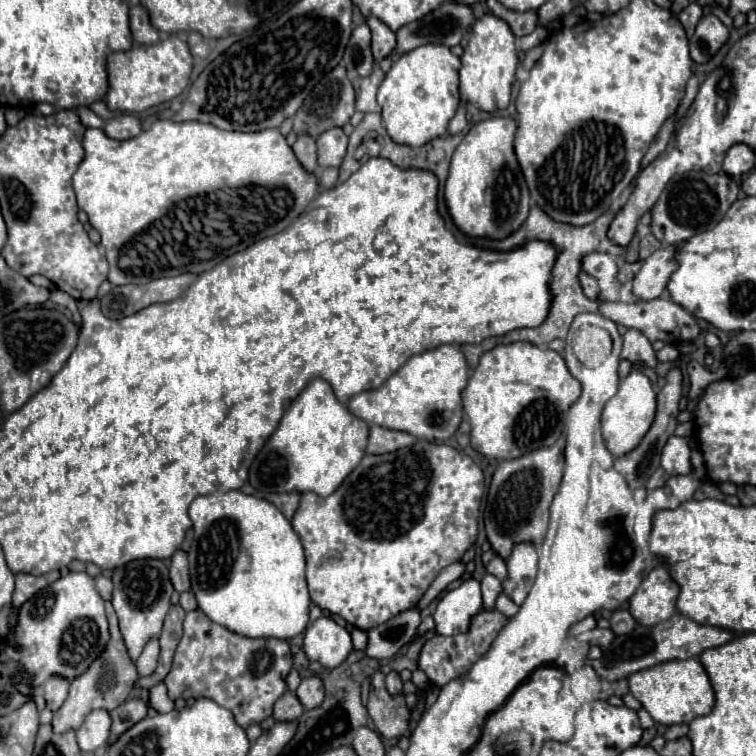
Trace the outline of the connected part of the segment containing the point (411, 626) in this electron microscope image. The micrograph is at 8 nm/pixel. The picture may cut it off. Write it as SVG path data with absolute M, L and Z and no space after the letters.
M416 608L406 610L390 618L372 630L368 630L366 656L370 658L388 658L394 656L404 644L416 638L416 626L420 624L420 614Z

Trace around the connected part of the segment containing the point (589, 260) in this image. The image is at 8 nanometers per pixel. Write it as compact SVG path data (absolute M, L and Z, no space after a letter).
M592 252L582 258L582 270L588 272L594 278L602 276L612 276L618 270L618 262L614 256L604 254L604 252Z

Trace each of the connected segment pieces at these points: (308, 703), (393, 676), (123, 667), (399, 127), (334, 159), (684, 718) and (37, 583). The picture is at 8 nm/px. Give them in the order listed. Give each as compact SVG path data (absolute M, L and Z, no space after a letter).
M312 676L312 678L304 678L296 690L298 700L302 702L302 706L306 710L318 708L324 702L324 686L320 682L320 678Z
M390 672L390 674L386 676L386 690L388 690L392 696L396 696L396 694L402 692L402 680L400 680L398 672Z
M106 602L106 616L108 616L108 622L110 622L110 642L106 646L106 650L92 662L90 670L86 670L86 674L82 674L82 678L76 678L72 684L70 684L70 694L66 698L66 702L54 712L54 718L52 718L52 730L54 734L64 734L68 730L78 730L84 722L84 718L96 710L96 708L116 708L120 706L130 690L134 688L134 682L138 680L138 672L136 672L136 666L134 662L128 658L128 652L126 652L126 646L124 646L124 640L118 632L118 622L116 622L116 612L112 608L110 602Z
M424 44L412 52L402 54L386 72L378 90L378 104L382 106L382 120L390 138L398 144L424 146L426 142L444 136L450 118L460 104L458 70L461 60L444 44Z
M330 128L318 138L318 164L322 168L338 168L346 154L348 136L342 128Z
M698 658L662 662L658 666L652 666L650 670L634 672L632 676L628 676L628 684L634 698L648 710L654 722L662 726L688 724L696 716L710 714L710 710L714 708L714 690Z
M54 570L48 576L30 576L30 574L18 574L16 576L16 590L13 592L12 604L14 608L18 608L22 602L26 602L28 598L32 598L38 590L46 588L50 582L58 580L60 572Z

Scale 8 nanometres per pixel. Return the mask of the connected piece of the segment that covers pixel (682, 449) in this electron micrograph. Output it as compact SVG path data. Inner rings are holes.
M670 436L664 450L662 450L662 468L668 474L690 474L690 448L686 438L682 436Z

